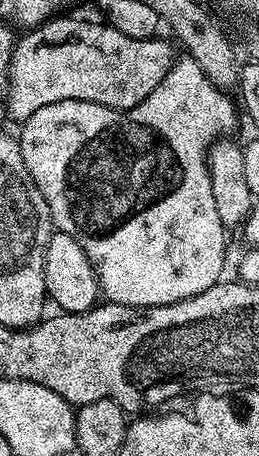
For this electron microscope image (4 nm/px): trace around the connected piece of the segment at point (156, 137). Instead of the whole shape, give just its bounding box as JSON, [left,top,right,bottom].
[18,55,238,305]

